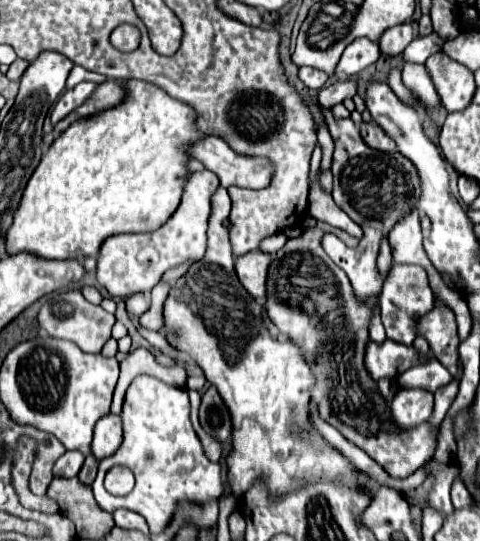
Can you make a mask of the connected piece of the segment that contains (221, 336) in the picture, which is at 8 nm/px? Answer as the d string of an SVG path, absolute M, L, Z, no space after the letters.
M218 187L212 195L206 255L170 289L164 301L164 327L168 343L178 349L178 353L182 351L196 361L230 411L232 451L226 457L230 491L240 497L256 481L260 481L274 499L318 481L334 481L344 487L362 489L366 475L356 471L340 451L328 445L310 423L308 401L314 375L300 349L290 341L272 339L262 323L264 309L254 299L266 297L270 255L250 251L236 259L234 273L226 227L228 215L228 191Z

